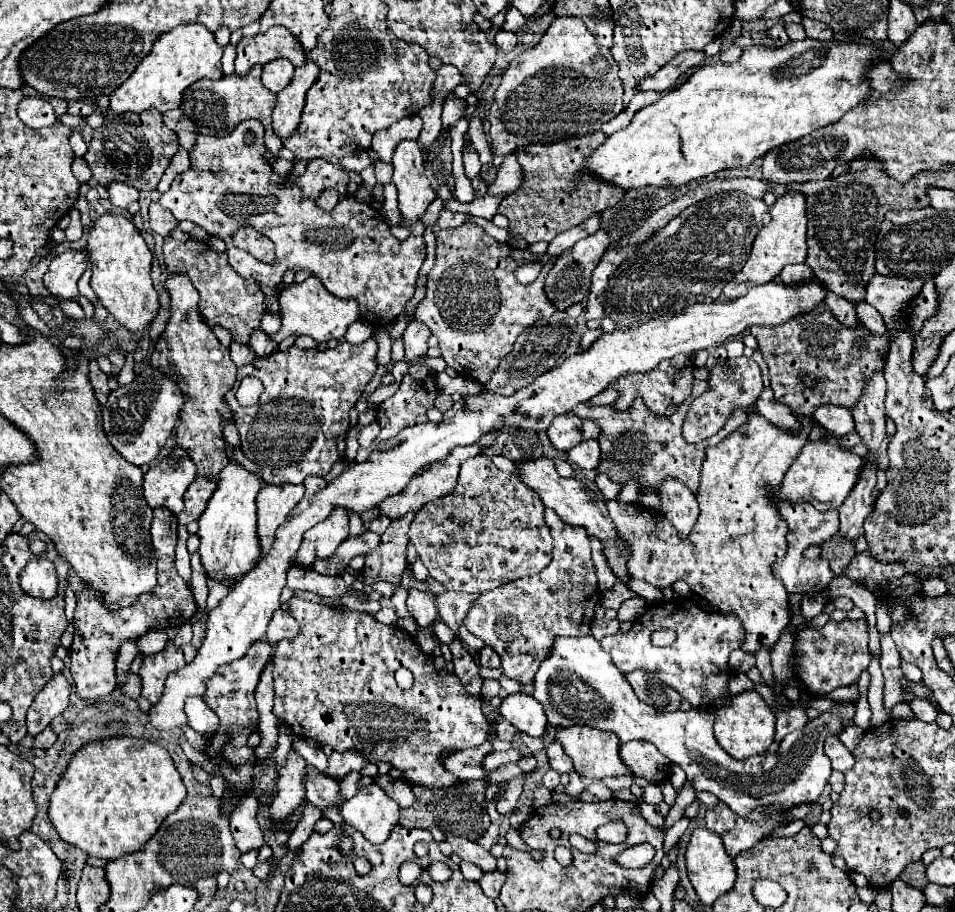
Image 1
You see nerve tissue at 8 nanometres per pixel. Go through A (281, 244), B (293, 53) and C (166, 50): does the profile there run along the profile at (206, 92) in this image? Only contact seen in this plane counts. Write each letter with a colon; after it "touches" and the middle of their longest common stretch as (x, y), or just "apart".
A: touches (236, 126)
B: touches (248, 73)
C: touches (194, 83)

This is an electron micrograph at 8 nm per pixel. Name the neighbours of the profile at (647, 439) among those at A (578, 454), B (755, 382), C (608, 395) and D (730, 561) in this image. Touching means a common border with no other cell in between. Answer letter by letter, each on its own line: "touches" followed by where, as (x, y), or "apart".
A: touches (601, 452)
B: touches (713, 434)
C: touches (599, 405)
D: touches (717, 444)

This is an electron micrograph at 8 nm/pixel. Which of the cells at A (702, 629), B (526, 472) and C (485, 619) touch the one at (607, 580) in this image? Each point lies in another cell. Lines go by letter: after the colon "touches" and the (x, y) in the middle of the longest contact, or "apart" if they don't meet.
A: apart
B: touches (604, 557)
C: touches (594, 566)

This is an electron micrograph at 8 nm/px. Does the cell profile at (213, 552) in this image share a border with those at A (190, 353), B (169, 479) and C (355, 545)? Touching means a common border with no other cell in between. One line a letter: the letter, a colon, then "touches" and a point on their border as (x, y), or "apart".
A: touches (214, 491)
B: apart
C: apart

